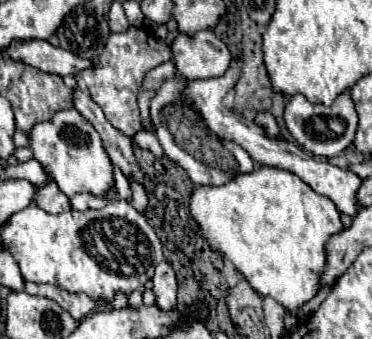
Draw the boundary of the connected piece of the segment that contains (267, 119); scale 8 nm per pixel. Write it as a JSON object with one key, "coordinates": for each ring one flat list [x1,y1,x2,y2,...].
{"coordinates":[[267,111,257,113,255,123,259,127,263,127,263,131,267,131,267,135,271,135,271,137,283,137,281,131,279,131,279,127,277,127,277,121,275,121,275,117,271,113,267,113]]}

